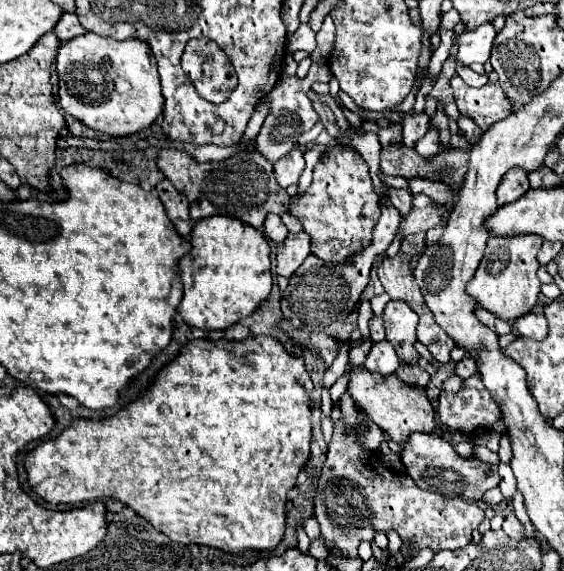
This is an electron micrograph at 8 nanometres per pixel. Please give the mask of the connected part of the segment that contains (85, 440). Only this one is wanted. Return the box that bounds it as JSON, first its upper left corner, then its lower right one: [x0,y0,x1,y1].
[25,335,313,553]

